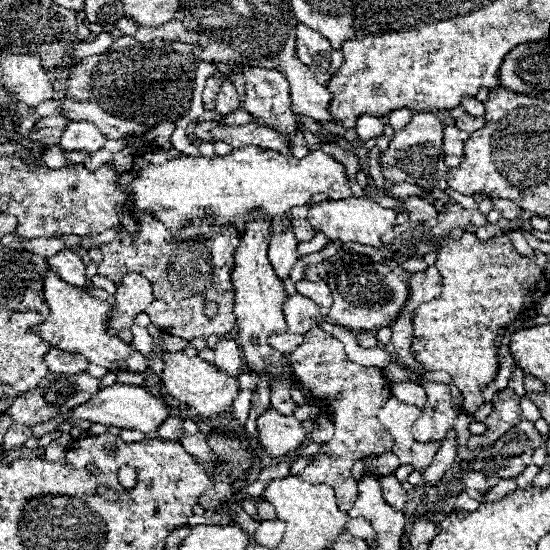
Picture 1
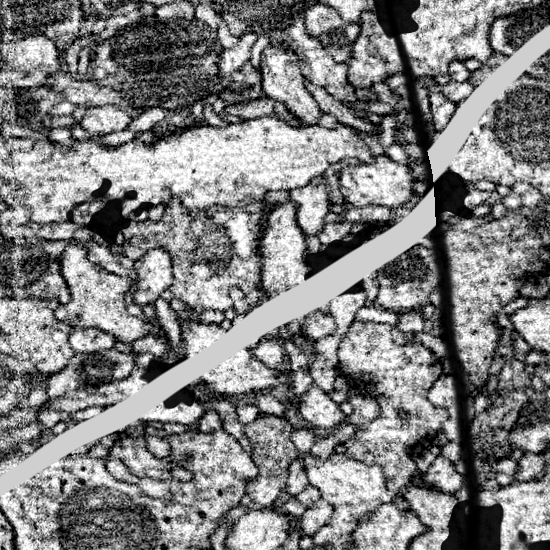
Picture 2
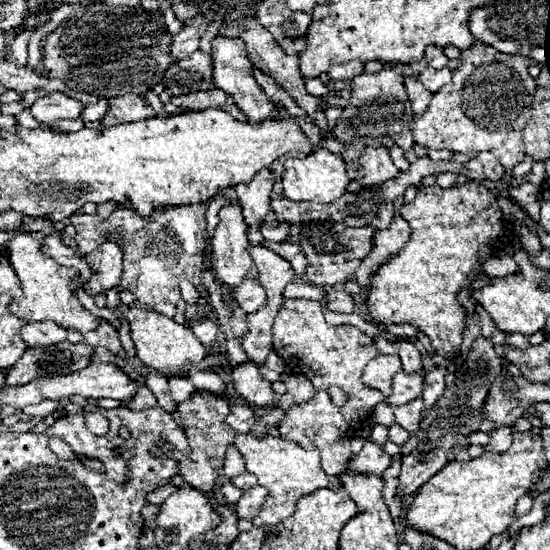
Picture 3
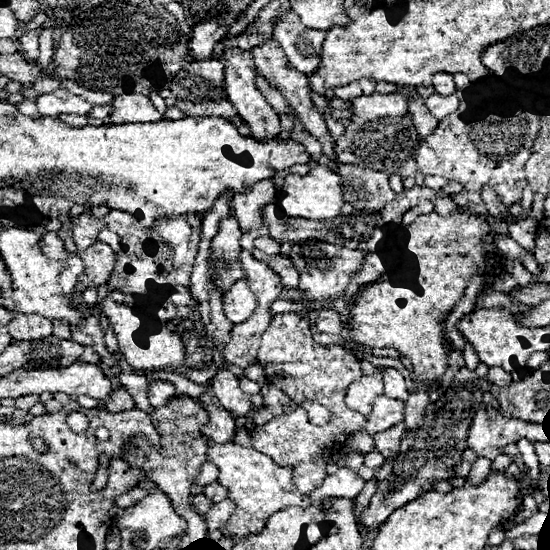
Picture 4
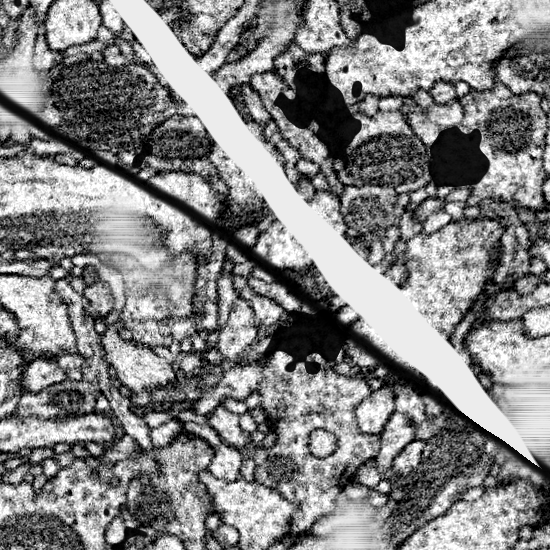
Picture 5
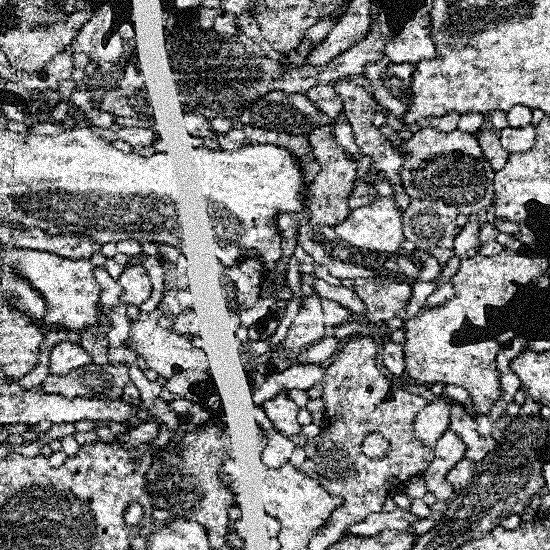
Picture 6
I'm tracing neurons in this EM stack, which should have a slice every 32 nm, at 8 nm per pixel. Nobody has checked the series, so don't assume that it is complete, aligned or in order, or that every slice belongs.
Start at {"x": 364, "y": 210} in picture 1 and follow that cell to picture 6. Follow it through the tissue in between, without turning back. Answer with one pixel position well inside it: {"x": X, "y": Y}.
{"x": 378, "y": 227}

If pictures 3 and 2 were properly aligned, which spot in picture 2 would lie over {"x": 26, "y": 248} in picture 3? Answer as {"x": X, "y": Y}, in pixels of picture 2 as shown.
{"x": 74, "y": 257}

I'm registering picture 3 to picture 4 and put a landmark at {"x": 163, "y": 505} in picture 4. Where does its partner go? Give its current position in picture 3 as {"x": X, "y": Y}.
{"x": 192, "y": 500}

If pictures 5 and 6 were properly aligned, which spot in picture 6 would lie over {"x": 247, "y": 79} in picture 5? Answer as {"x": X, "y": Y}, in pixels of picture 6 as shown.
{"x": 328, "y": 81}

